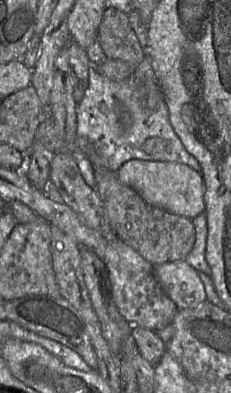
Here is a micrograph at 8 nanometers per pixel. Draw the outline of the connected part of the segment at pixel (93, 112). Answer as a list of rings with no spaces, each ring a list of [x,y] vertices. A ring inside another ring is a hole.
[[[92,64],[89,70],[89,84],[83,99],[76,106],[77,135],[88,138],[94,145],[98,155],[105,161],[105,166],[117,172],[127,161],[139,159],[145,161],[176,162],[187,165],[201,174],[200,163],[184,147],[179,136],[173,129],[166,102],[161,101],[158,107],[148,111],[139,91],[134,91],[129,83],[114,81],[103,76]],[[125,102],[130,106],[135,123],[129,129],[124,129],[118,122],[116,104]],[[149,138],[159,138],[170,142],[170,151],[147,153],[144,144]]]

